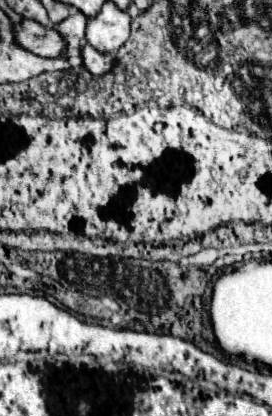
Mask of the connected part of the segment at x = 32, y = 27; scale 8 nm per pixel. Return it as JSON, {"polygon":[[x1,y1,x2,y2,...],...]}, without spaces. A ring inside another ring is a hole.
{"polygon":[[22,20,16,28,16,40,30,52,46,58,60,58,66,52,66,40,50,26,40,26,36,20]]}

